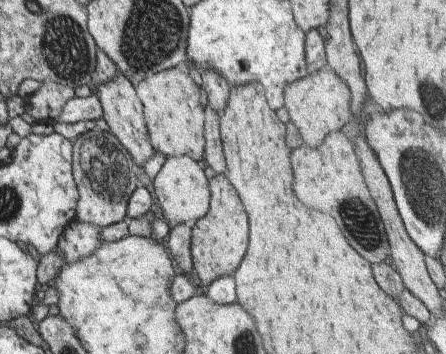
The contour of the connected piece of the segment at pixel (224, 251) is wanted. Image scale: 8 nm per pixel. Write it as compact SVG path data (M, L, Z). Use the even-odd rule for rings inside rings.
M218 174L209 180L209 187L210 209L202 219L191 224L192 273L202 290L205 290L215 279L232 275L240 265L248 245L248 217L234 187L226 181L224 175Z

